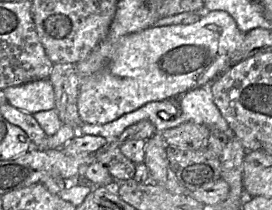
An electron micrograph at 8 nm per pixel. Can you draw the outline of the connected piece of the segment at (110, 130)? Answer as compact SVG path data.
M210 86L194 88L179 97L146 103L138 109L126 113L121 117L106 124L97 125L82 123L81 126L79 126L78 128L78 135L101 136L108 141L112 141L116 140L127 127L142 120L150 121L154 125L157 133L161 133L164 130L177 127L186 122L193 122L205 125L209 128L218 129L224 132L228 136L228 138L234 137L234 135L232 134L232 130L228 126L228 123L222 117L221 113L219 112L217 106L213 101Z

